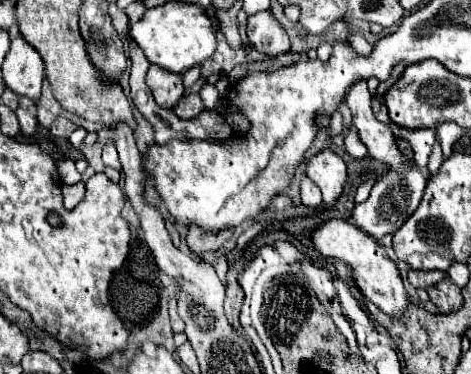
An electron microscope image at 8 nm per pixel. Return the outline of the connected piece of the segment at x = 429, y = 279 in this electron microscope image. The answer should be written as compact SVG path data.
M411 270L409 272L409 282L415 286L415 288L429 288L441 280L445 280L447 274L445 272L417 272L417 270Z

